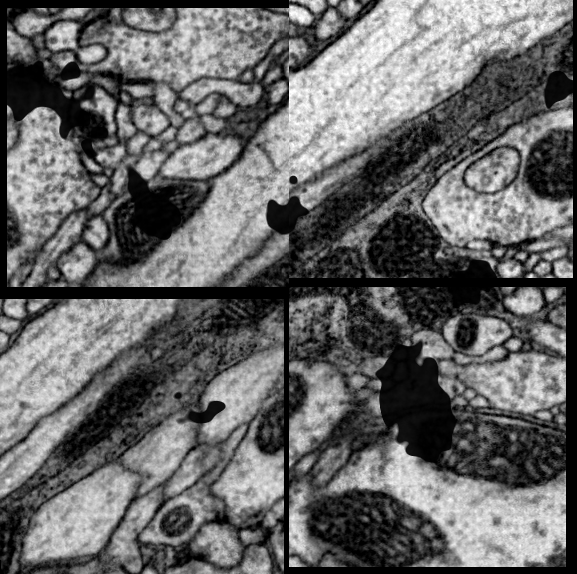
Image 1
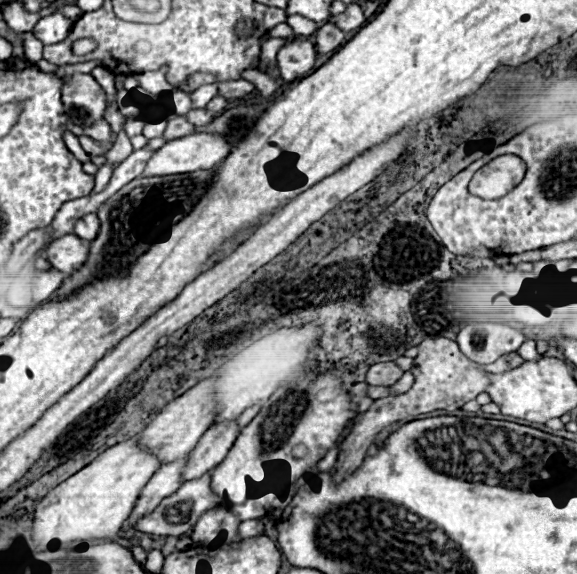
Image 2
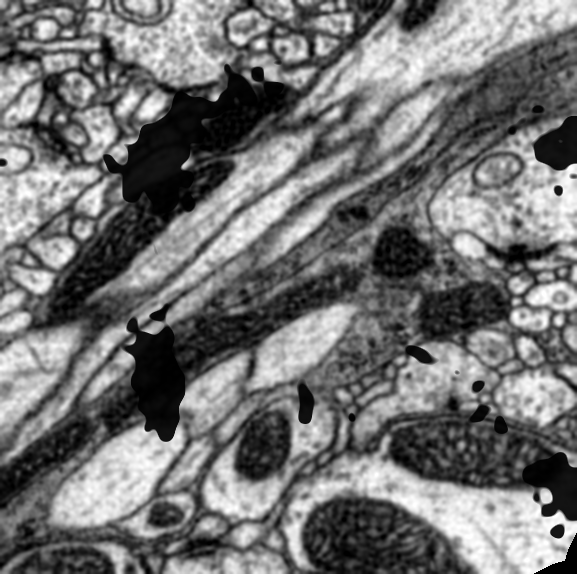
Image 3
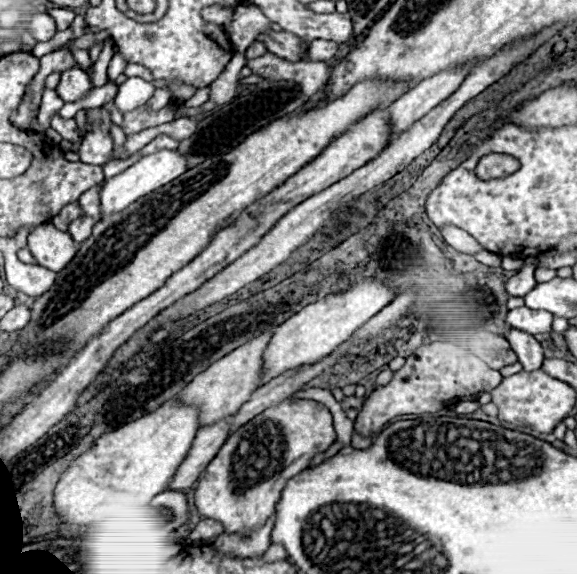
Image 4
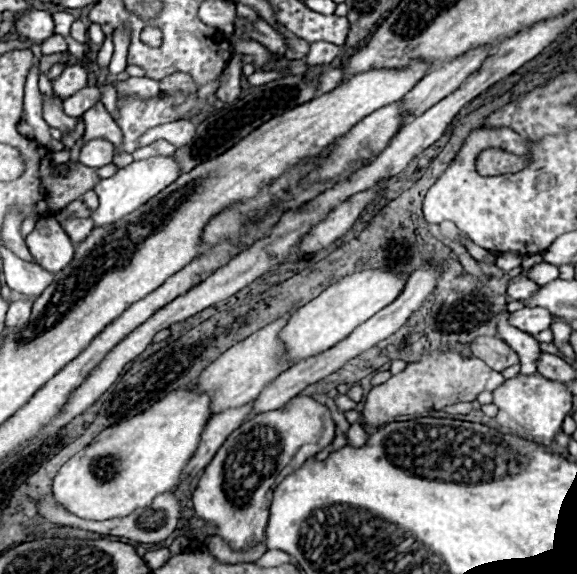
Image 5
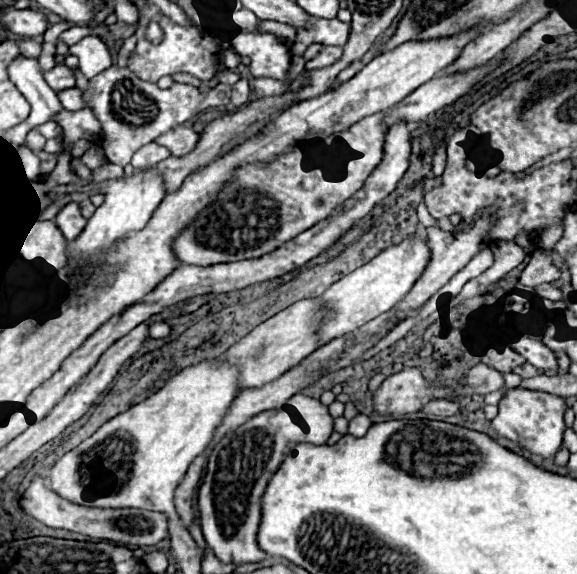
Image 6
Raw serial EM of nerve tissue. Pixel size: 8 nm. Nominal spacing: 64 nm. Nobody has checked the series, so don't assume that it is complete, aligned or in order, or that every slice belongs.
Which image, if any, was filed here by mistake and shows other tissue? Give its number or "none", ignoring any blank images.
none

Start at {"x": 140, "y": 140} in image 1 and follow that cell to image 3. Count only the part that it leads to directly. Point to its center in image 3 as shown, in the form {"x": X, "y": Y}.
{"x": 160, "y": 99}

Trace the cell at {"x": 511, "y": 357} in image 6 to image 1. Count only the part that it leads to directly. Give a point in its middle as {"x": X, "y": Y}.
{"x": 471, "y": 335}

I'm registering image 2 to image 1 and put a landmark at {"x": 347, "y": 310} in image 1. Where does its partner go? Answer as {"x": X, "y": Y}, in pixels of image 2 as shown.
{"x": 359, "y": 317}

